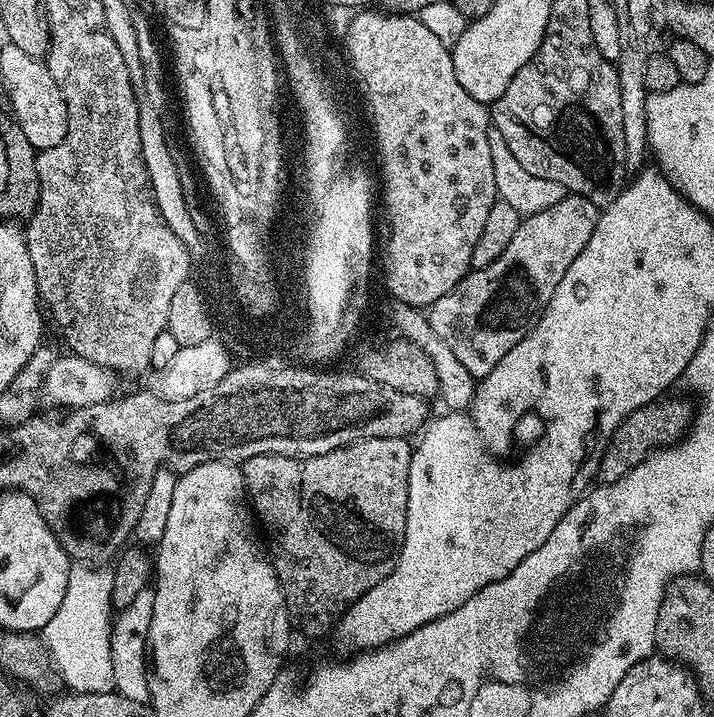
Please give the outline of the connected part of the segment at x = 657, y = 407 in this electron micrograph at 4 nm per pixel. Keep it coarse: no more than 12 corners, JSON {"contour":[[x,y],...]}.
{"contour":[[653,400],[616,427],[600,484],[618,482],[649,452],[692,427],[693,405]]}

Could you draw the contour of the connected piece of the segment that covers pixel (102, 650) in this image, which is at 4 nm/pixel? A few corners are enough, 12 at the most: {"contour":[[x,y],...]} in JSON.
{"contour":[[73,563],[42,639],[73,692],[113,691],[112,568]]}

